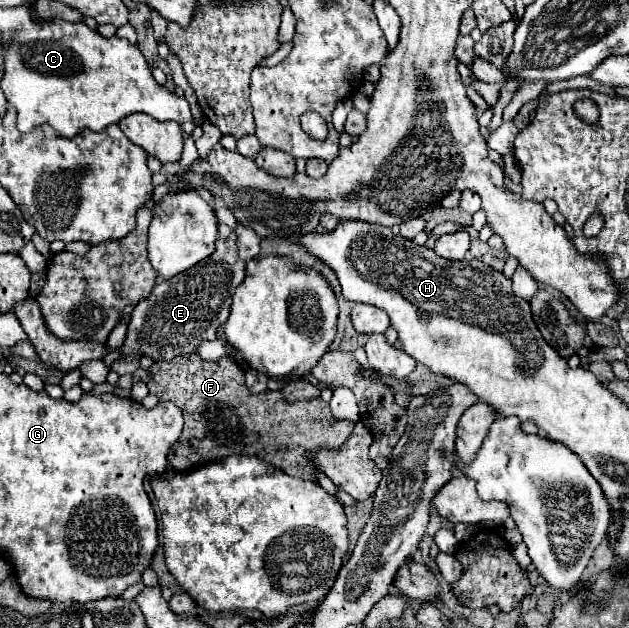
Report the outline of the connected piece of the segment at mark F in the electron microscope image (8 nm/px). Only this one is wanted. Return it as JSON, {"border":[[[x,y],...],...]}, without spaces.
{"border":[[[198,355],[176,357],[174,361],[156,361],[150,369],[138,369],[134,375],[144,381],[148,391],[160,401],[172,401],[184,413],[182,435],[168,453],[168,461],[180,473],[190,471],[196,463],[216,461],[244,449],[292,477],[316,481],[316,467],[308,461],[306,453],[318,447],[338,449],[354,427],[348,421],[334,419],[328,403],[320,397],[286,403],[280,391],[250,395],[244,383],[244,373],[234,359],[208,363]]]}

